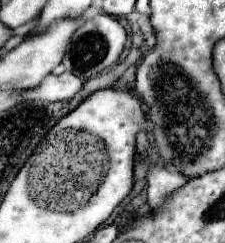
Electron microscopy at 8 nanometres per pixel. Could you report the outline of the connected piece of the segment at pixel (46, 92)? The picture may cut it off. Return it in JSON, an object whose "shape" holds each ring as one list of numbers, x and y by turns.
{"shape":[[49,73,41,79,37,87,21,91,19,97,23,101,65,101,65,99,71,99,81,87,83,87,83,81,71,73,63,73,63,75]]}

